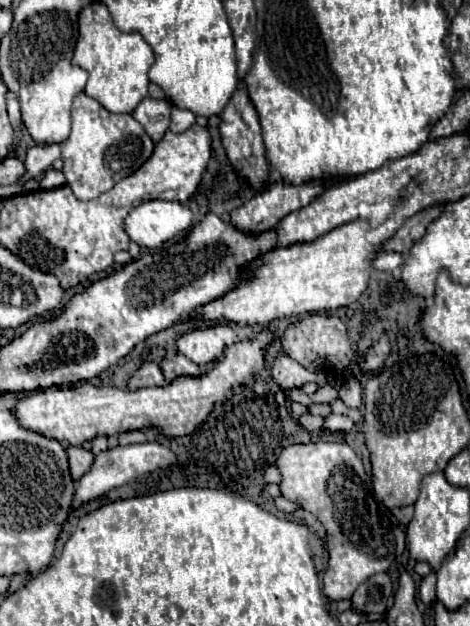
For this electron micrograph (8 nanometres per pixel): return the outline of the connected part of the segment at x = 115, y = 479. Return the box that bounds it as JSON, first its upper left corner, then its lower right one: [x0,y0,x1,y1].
[73,443,175,511]

